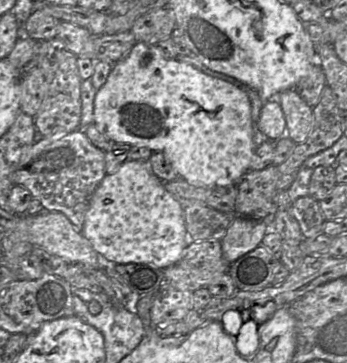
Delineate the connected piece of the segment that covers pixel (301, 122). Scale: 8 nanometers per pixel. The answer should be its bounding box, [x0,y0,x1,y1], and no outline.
[278,89,314,144]

